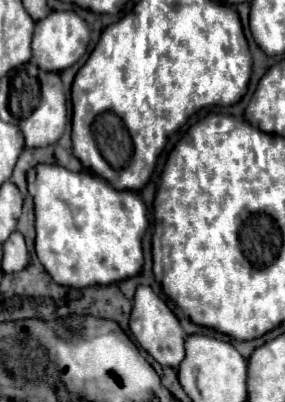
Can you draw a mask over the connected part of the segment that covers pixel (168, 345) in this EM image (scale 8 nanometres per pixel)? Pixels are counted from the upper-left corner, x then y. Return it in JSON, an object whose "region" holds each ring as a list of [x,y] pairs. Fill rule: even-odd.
{"region":[[[138,286],[134,296],[134,308],[130,316],[130,332],[138,340],[138,344],[162,366],[176,368],[184,358],[184,340],[186,332],[182,330],[178,318],[172,314],[172,310],[166,306],[162,298],[158,298],[150,286]]]}

